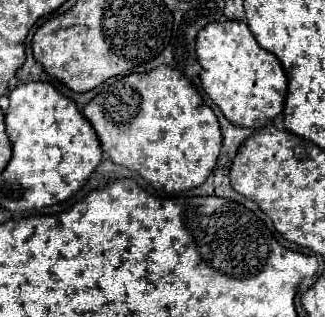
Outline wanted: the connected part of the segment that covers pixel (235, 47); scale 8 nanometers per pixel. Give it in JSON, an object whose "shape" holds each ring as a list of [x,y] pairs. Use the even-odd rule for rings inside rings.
{"shape":[[[245,20],[211,22],[197,34],[197,62],[201,66],[201,86],[221,108],[223,116],[245,128],[263,128],[283,112],[287,94],[287,76],[281,62],[263,50],[251,34]]]}

